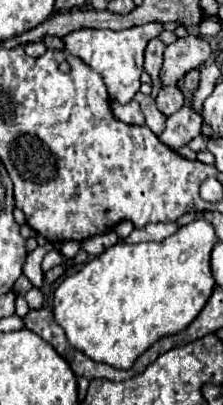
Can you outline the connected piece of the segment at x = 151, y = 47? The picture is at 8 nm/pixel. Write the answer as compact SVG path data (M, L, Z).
M156 37L148 43L146 47L146 61L144 61L144 71L152 75L152 97L156 97L156 93L162 89L158 83L158 73L162 67L162 53L164 53L166 45Z

